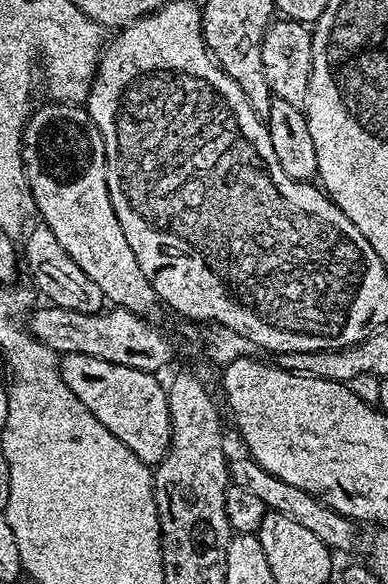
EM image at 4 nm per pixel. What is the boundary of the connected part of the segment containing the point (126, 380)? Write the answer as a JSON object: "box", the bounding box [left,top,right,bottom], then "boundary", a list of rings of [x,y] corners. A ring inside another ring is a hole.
{"box":[60,353,172,467],"boundary":[[[66,353],[60,357],[60,374],[84,404],[86,411],[110,431],[140,462],[149,467],[160,464],[172,442],[172,424],[168,410],[168,391],[156,373],[138,371],[134,367],[122,367],[122,363],[106,363],[106,359],[94,359],[94,355]]]}

